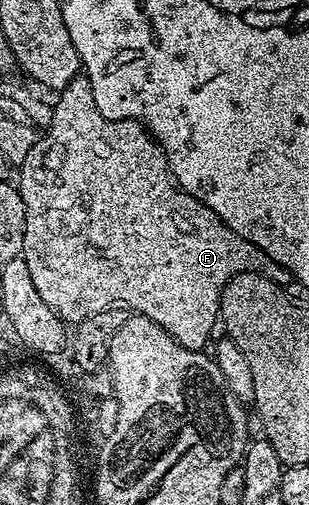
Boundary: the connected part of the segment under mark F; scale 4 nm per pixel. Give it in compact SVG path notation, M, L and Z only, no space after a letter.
M78 74L72 78L72 81L58 93L57 98L59 101L54 101L47 133L39 137L33 150L29 150L29 154L25 154L25 158L18 165L17 187L25 206L23 260L29 266L33 283L37 285L37 294L41 294L41 299L65 322L78 322L89 314L97 314L106 308L126 306L138 315L148 316L150 320L157 322L161 330L169 333L181 346L202 352L208 347L207 343L212 343L211 331L214 330L215 324L217 328L220 323L219 303L222 300L222 292L235 275L239 272L259 271L266 273L273 283L282 286L292 283L292 274L285 270L285 266L273 264L260 248L253 246L253 242L243 240L233 230L229 230L229 226L225 226L225 222L221 222L221 218L217 218L217 214L213 214L213 210L206 208L196 196L177 190L171 179L171 171L167 169L166 154L139 121L110 120L105 118L105 114L101 114L101 110L97 110L97 102L93 99L93 86L86 75Z

